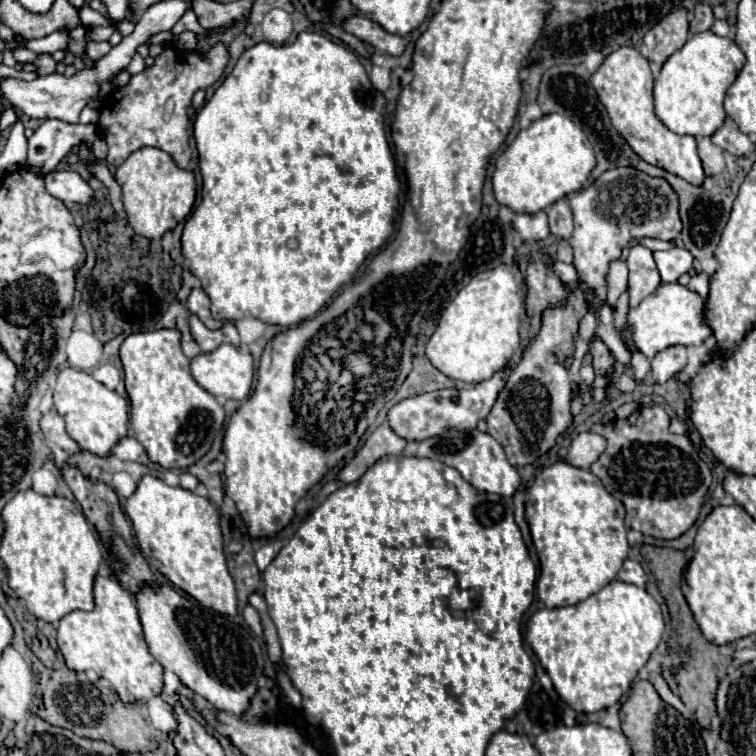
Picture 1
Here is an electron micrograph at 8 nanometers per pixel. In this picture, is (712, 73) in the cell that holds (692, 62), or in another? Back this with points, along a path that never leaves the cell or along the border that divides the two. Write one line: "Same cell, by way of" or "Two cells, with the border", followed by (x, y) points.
Same cell, by way of (702, 66)

